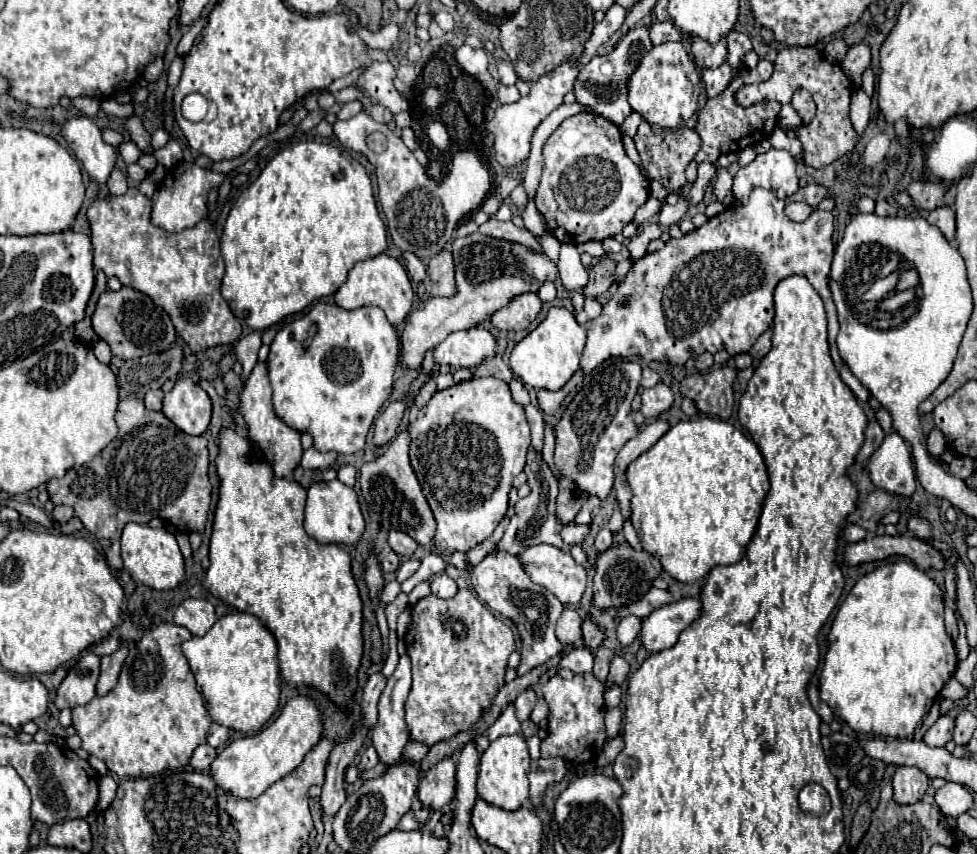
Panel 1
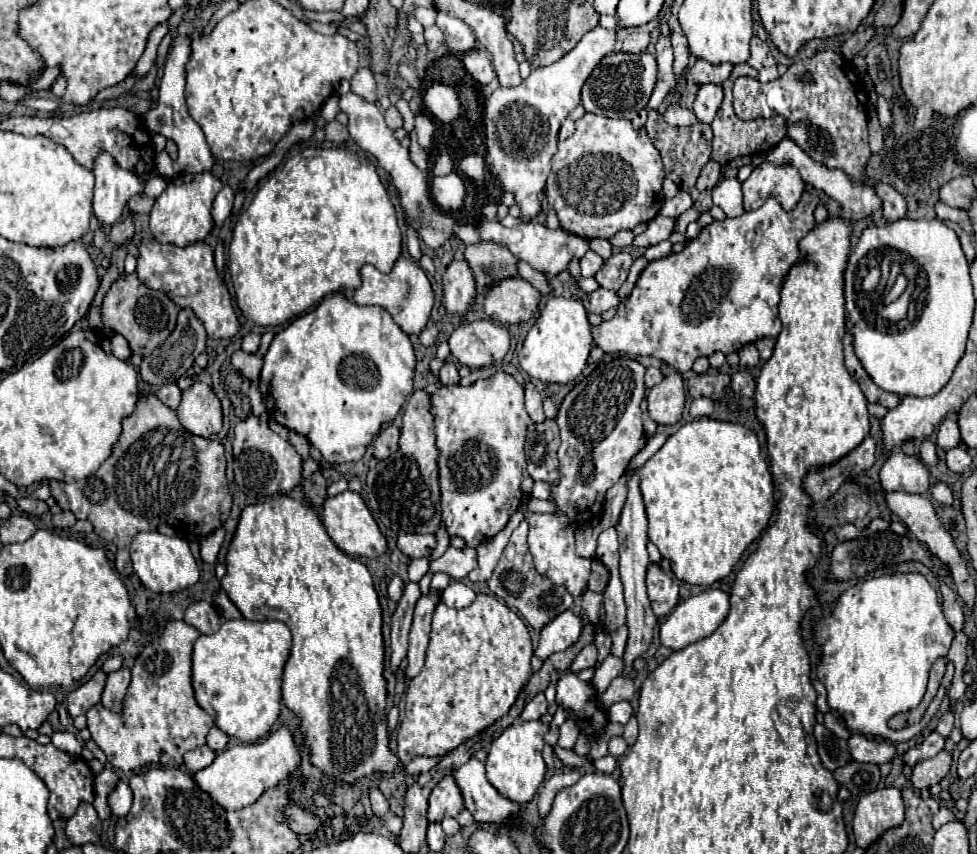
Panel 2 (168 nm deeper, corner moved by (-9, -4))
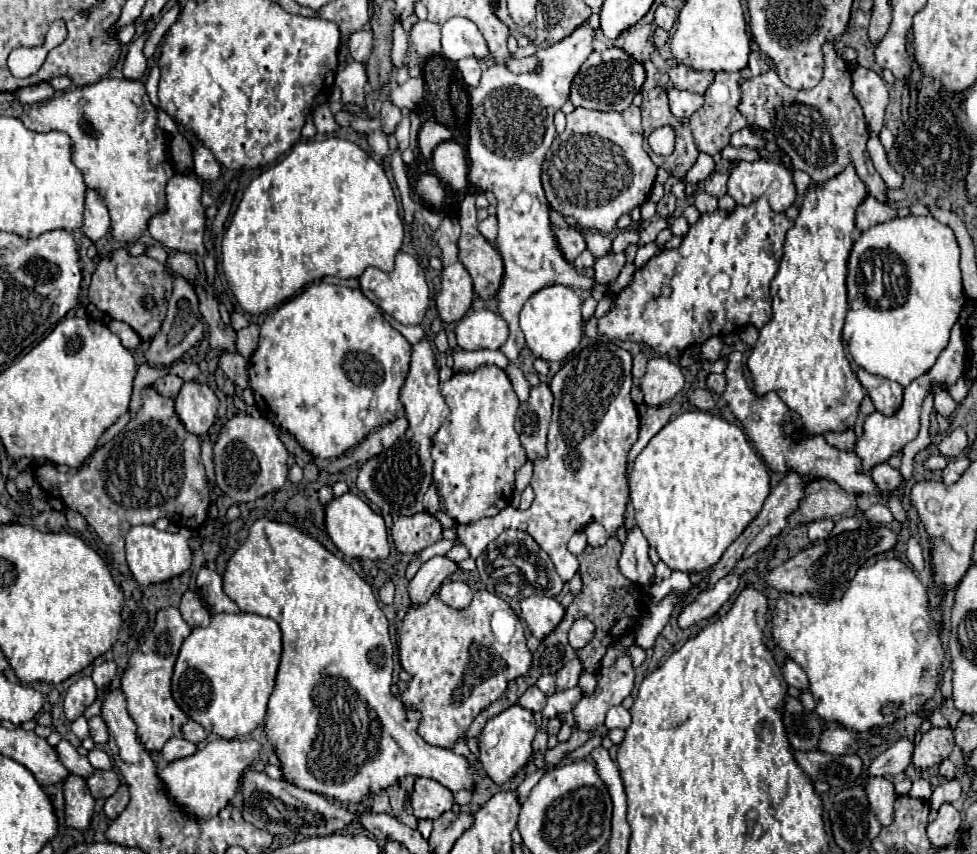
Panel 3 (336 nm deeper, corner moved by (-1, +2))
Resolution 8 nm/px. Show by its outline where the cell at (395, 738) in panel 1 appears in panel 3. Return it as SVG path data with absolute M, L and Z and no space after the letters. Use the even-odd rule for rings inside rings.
M434 556L432 560L428 560L418 574L412 578L410 586L408 586L408 594L410 594L410 602L412 606L420 606L426 604L426 600L430 600L430 596L434 596L438 592L438 588L442 586L442 582L454 574L458 568L454 562L446 560L444 556Z

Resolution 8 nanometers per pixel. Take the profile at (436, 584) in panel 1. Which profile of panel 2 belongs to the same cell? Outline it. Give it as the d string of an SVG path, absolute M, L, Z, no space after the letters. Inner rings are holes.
M452 580L442 594L442 602L452 608L468 608L474 602L474 598L476 598L476 592L464 582L456 582L456 580Z

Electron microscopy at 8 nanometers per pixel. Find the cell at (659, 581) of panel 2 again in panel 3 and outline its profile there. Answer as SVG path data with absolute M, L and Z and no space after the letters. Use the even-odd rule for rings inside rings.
M638 528L628 532L624 542L624 554L620 556L620 572L638 588L648 588L654 582L654 564L648 558L648 540Z

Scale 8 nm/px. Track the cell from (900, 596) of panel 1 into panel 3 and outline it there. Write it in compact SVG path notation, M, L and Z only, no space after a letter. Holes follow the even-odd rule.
M886 558L878 560L870 568L860 568L840 600L826 602L816 600L814 596L782 594L776 604L772 636L778 646L784 648L788 656L808 674L818 716L826 722L838 722L844 728L866 732L870 728L896 724L906 716L920 712L920 706L924 706L938 688L944 654L928 604L926 588L920 584L912 568L896 558ZM888 702L904 706L890 716L882 716L880 708Z

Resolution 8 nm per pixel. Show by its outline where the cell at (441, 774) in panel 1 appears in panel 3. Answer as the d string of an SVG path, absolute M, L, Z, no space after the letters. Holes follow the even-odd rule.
M430 778L416 780L412 792L412 810L418 820L422 818L436 820L444 812L452 810L452 806L454 806L454 798L446 786Z

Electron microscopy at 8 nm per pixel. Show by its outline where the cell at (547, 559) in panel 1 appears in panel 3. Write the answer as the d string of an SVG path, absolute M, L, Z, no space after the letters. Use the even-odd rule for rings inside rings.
M604 342L596 344L592 348L586 346L578 352L578 356L572 356L560 372L552 378L550 390L554 396L554 414L548 428L548 458L534 462L534 474L530 486L534 488L534 502L528 510L520 512L514 506L504 508L500 514L492 518L482 518L474 524L458 526L456 528L456 544L462 544L468 548L472 558L478 558L486 546L498 538L498 534L504 528L518 528L534 538L534 542L550 556L554 562L554 568L558 576L568 582L578 572L578 560L574 554L566 550L566 544L570 536L578 530L582 530L590 522L600 522L610 536L616 536L618 528L622 526L622 516L626 512L628 502L628 472L624 464L624 456L628 454L630 446L638 439L638 410L630 398L632 390L632 356L624 348Z

